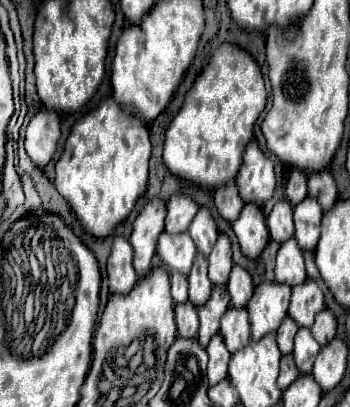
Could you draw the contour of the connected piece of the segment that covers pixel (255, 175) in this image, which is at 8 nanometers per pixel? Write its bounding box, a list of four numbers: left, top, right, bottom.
[236,141,276,203]

